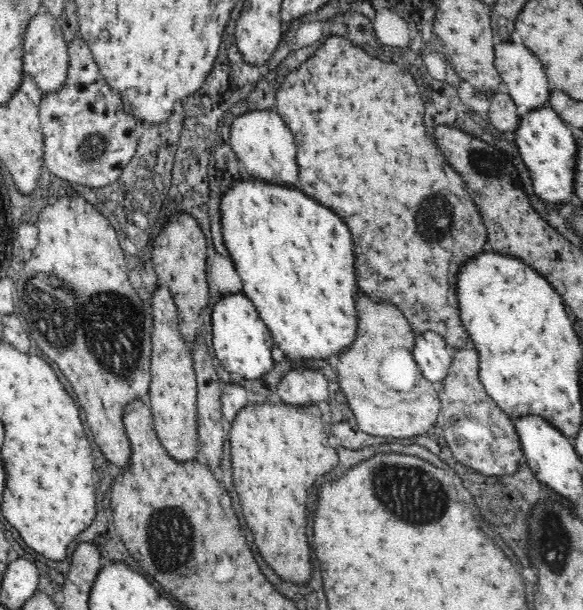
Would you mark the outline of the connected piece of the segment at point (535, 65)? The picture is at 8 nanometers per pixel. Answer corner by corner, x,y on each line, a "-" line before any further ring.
501,42
494,45
494,66
499,72
502,89
505,90
515,105
521,111
538,110
547,107
549,99
549,85
543,71
543,65
531,51
521,43

